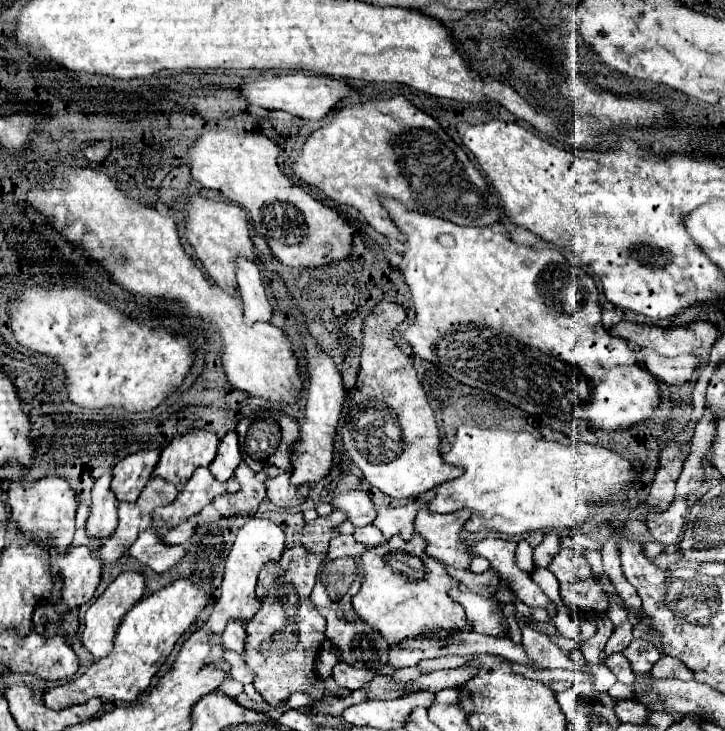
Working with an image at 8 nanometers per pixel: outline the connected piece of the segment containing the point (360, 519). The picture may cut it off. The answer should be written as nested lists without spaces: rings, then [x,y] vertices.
[[[346,492],[330,502],[334,508],[342,508],[354,526],[368,526],[376,518],[376,508],[366,492]]]

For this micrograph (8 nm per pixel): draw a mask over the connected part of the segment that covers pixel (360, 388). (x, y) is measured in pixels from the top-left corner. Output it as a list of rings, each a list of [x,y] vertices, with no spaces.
[[[380,302],[366,318],[362,368],[352,392],[350,412],[340,428],[348,456],[372,486],[392,498],[412,498],[464,472],[442,460],[434,410],[410,358],[394,342],[394,330],[404,320],[406,310],[392,302]]]

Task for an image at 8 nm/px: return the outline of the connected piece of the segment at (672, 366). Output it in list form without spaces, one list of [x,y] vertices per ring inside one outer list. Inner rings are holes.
[[[658,354],[646,356],[646,368],[664,384],[692,382],[700,366],[702,366],[702,360],[692,354],[680,354],[676,358],[666,358]]]

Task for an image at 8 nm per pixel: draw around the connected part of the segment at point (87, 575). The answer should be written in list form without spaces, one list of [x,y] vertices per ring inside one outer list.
[[[70,546],[64,554],[58,554],[52,548],[50,556],[52,566],[58,566],[58,578],[62,582],[60,612],[70,612],[90,602],[102,576],[102,564],[96,554],[88,546]]]

